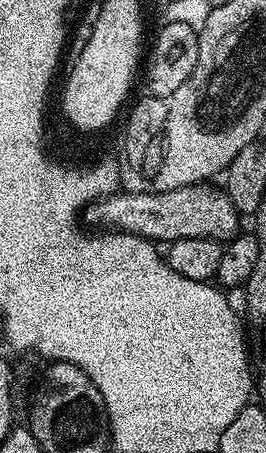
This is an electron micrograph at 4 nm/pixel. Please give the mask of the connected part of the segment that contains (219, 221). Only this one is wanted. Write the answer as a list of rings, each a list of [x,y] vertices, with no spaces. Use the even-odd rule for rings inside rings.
[[[210,182],[173,188],[171,192],[125,192],[119,190],[113,196],[95,200],[88,209],[88,215],[102,230],[131,232],[155,242],[173,242],[180,238],[208,238],[225,242],[239,235],[240,214],[221,187],[213,188]]]

